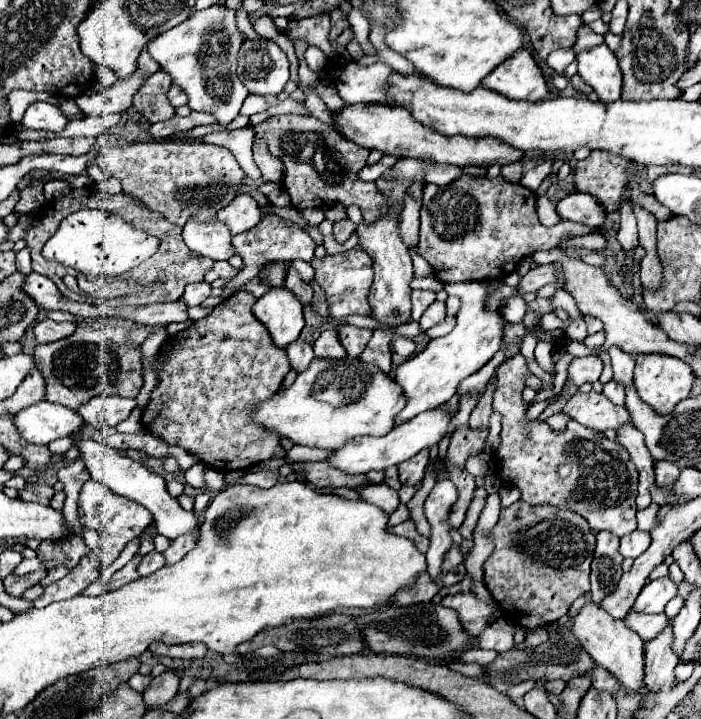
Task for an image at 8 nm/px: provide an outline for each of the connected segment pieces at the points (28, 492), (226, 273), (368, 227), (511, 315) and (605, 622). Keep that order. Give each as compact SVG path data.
M35 483L35 485L27 485L21 493L19 499L21 501L37 501L41 505L49 505L53 497L53 487L49 487L47 483Z
M215 261L213 267L205 273L205 279L219 279L219 277L235 277L237 271L227 261Z
M385 213L385 217L381 217L381 221L377 221L377 225L363 221L357 227L357 233L359 233L359 245L365 249L365 253L369 253L369 257L373 257L375 281L373 281L373 289L369 293L373 317L381 323L399 323L401 325L401 323L409 321L409 309L411 309L409 281L413 279L413 265L411 265L407 247L401 243L397 227L399 227L399 215L389 217L389 213Z
M513 295L513 297L507 297L507 299L501 301L499 311L501 311L501 315L503 315L505 321L517 323L517 321L523 319L523 315L527 311L527 305L525 305L525 301L519 295Z
M587 601L577 617L573 619L571 633L581 641L581 645L589 651L589 655L595 659L599 667L605 667L609 673L613 673L619 683L629 689L637 691L643 681L643 639L629 627L625 627L623 619L613 619L605 609L601 609L597 603Z

